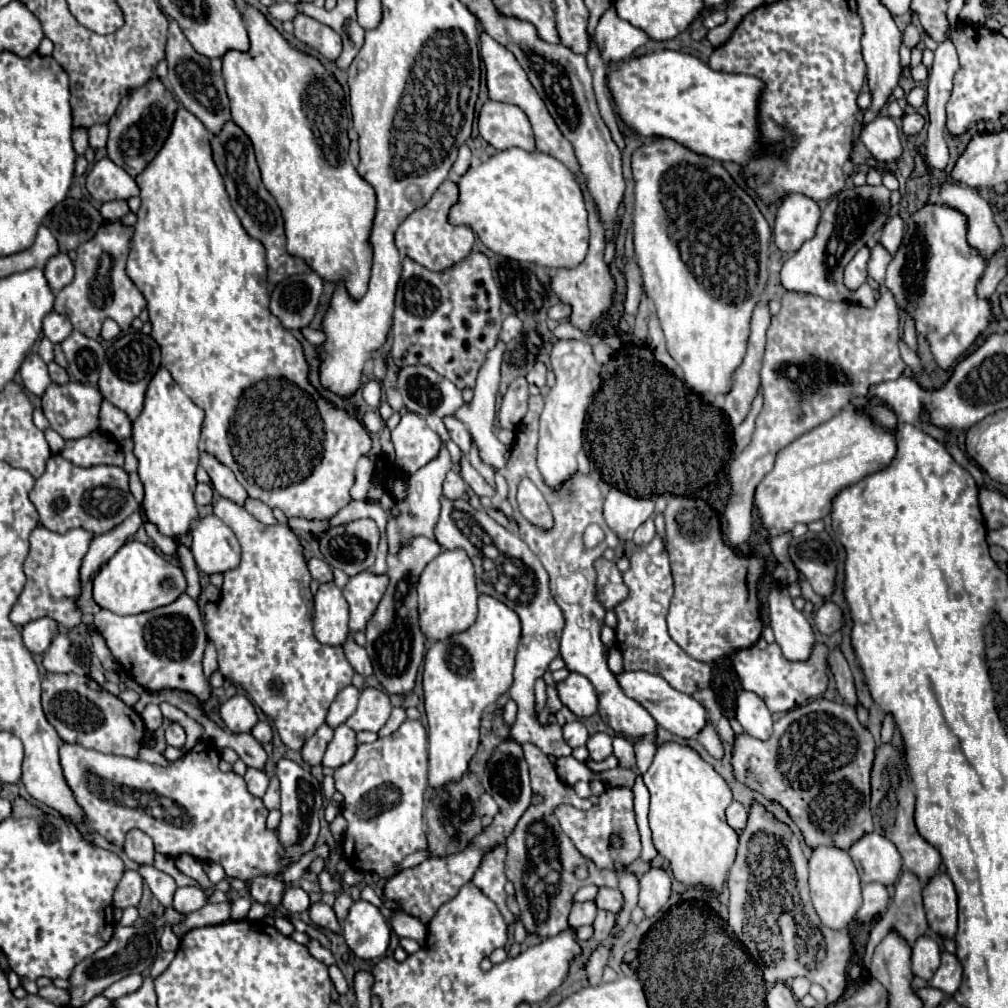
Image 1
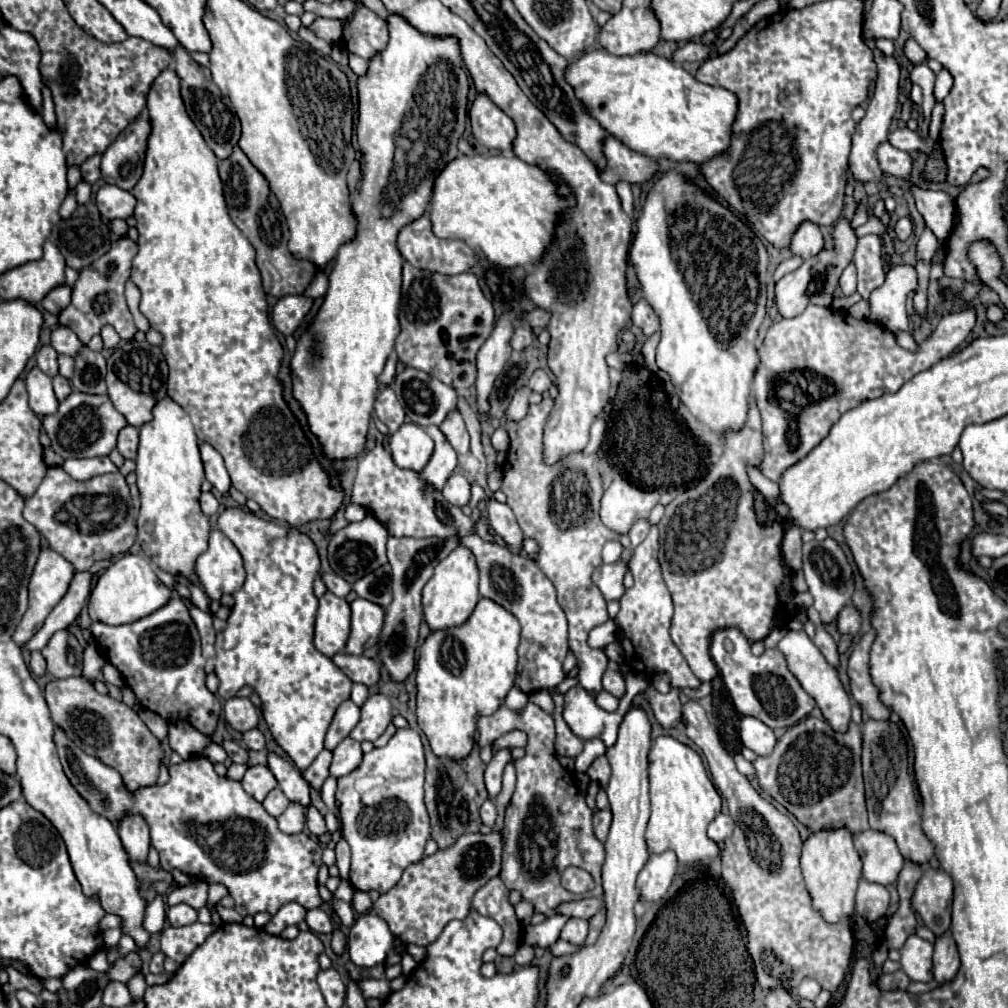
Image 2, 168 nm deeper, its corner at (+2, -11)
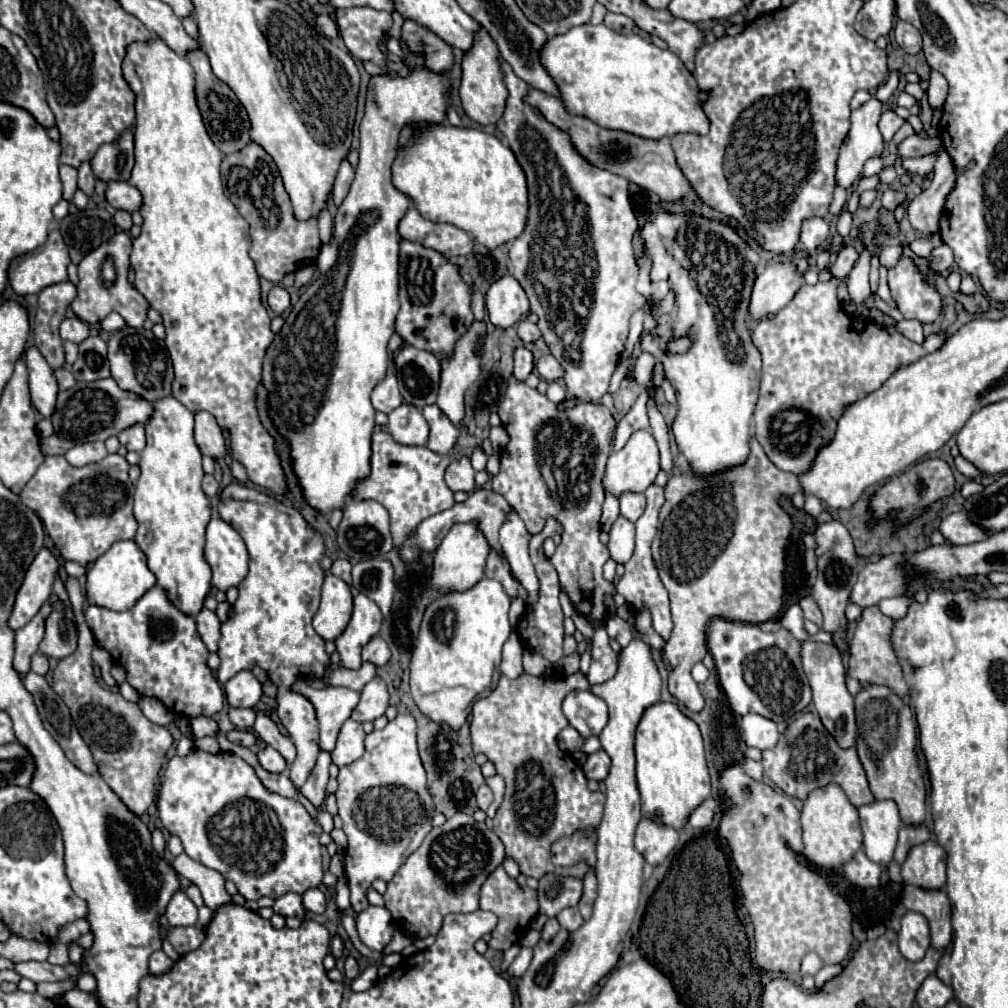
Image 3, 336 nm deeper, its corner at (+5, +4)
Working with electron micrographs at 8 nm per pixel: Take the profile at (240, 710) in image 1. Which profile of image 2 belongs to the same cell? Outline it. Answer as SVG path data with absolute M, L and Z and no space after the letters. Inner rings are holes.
M230 698L224 704L226 722L236 732L246 732L258 724L258 712L250 698Z

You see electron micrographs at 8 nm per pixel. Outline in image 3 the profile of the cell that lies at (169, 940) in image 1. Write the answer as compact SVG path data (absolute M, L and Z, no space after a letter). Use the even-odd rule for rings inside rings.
M155 951L151 957L149 957L149 973L151 975L161 975L165 971L169 971L173 965L173 961L163 953L163 951Z

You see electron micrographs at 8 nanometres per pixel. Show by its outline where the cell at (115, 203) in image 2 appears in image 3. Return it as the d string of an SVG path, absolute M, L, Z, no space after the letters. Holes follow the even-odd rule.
M109 181L105 189L105 197L107 203L113 205L115 209L125 209L129 213L141 207L141 193L125 181Z

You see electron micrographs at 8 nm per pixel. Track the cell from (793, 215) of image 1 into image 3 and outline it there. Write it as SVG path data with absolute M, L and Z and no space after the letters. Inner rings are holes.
M821 217L805 219L803 227L801 227L801 245L809 251L815 251L827 243L829 233L831 231L829 231L829 225L825 219L821 219Z

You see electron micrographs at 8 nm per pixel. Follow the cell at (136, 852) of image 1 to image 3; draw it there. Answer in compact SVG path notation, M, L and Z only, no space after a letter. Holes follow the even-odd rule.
M75 577L67 579L67 591L77 617L79 647L75 653L71 653L69 657L57 663L53 671L51 689L55 689L55 693L69 707L73 723L77 725L83 741L89 745L93 753L93 759L99 767L99 775L107 781L113 793L127 805L127 809L131 809L131 813L141 817L153 801L153 783L161 771L165 753L171 747L173 737L165 727L147 721L147 717L143 717L137 703L131 703L123 699L119 691L103 689L97 683L97 677L93 671L93 659L91 659L95 639L81 611L83 595L79 591L79 583Z

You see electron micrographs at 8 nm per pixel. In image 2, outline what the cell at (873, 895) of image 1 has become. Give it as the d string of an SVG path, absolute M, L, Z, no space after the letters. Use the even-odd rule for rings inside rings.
M864 878L858 882L856 912L864 916L868 922L874 922L880 916L884 916L888 910L888 902L890 902L890 894L884 886L866 882Z

